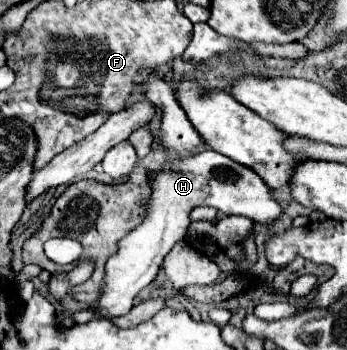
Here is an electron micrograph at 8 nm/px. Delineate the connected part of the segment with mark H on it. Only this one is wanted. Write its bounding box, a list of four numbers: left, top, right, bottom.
[93,150,281,318]

